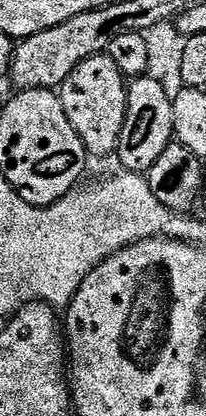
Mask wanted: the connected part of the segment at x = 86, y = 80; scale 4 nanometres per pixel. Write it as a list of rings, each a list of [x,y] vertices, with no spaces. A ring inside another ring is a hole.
[[[109,55],[84,59],[84,63],[75,67],[72,75],[64,79],[60,87],[64,115],[68,115],[68,123],[76,127],[76,135],[80,135],[91,158],[106,157],[109,153],[111,156],[117,150],[128,111],[127,88],[127,78]]]

